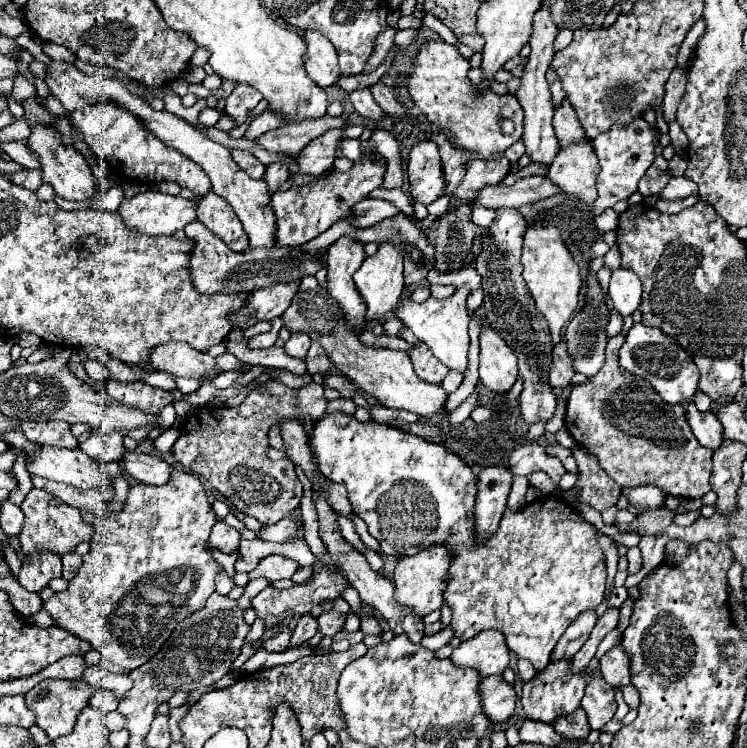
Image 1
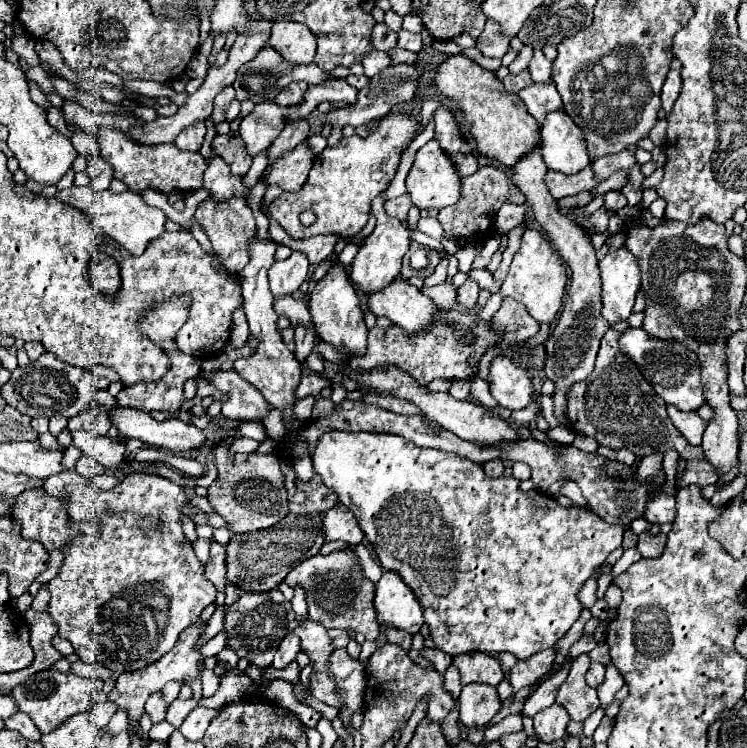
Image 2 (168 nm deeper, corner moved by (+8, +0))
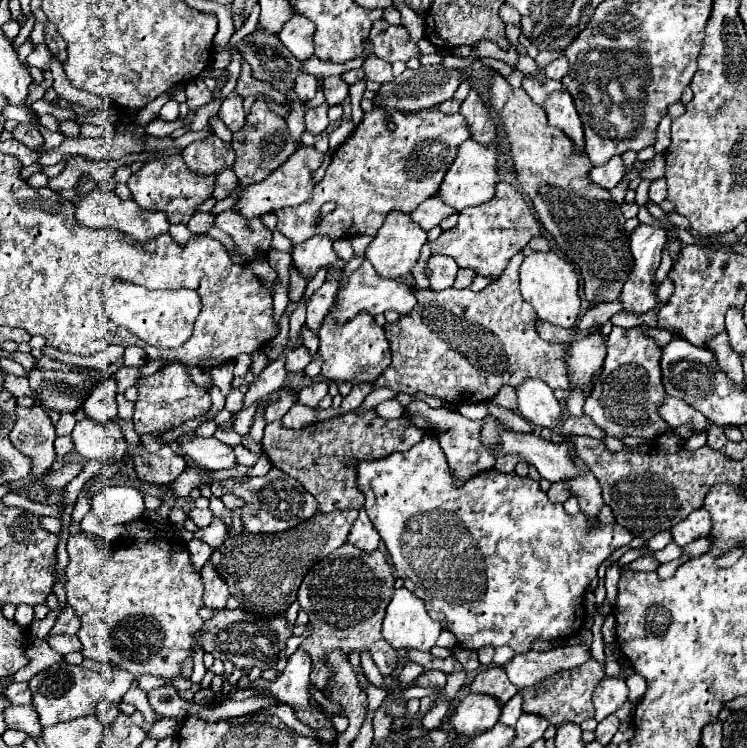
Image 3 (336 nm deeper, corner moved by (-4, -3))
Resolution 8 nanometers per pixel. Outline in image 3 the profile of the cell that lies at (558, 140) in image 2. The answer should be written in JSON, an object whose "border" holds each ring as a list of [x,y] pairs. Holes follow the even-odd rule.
{"border":[[[556,91],[552,93],[544,105],[542,105],[550,125],[562,129],[578,149],[584,149],[584,133],[582,133],[582,123],[578,117],[578,111],[574,107],[572,97],[568,95],[568,91]]]}

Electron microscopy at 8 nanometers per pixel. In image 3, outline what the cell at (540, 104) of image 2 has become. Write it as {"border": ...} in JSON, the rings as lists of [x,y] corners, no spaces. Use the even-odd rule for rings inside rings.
{"border":[[[536,71],[536,73],[530,73],[530,75],[524,77],[522,89],[532,97],[534,103],[542,105],[554,91],[562,89],[562,83],[554,81],[554,79],[548,79],[544,75],[544,71]]]}

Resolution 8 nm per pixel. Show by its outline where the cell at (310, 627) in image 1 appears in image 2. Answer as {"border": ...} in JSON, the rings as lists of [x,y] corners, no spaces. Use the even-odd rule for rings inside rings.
{"border":[[[288,632],[286,638],[280,642],[276,654],[274,654],[272,666],[274,666],[274,668],[284,668],[284,666],[288,666],[290,662],[296,660],[296,654],[298,654],[298,652],[300,652],[300,638],[298,638],[296,634]]]}

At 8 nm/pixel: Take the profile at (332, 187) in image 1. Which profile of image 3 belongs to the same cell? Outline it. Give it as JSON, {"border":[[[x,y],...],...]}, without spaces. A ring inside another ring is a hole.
{"border":[[[374,105],[348,141],[334,151],[326,175],[316,185],[312,197],[298,207],[280,209],[276,213],[276,229],[294,245],[316,233],[326,233],[332,239],[376,235],[376,227],[380,227],[390,209],[398,207],[404,213],[412,213],[418,203],[436,195],[448,167],[456,159],[460,143],[468,137],[470,131],[460,113],[444,115],[438,107],[414,113],[388,113]],[[326,201],[336,201],[336,209],[322,217],[320,207]],[[318,217],[322,217],[320,225],[316,225]]]}

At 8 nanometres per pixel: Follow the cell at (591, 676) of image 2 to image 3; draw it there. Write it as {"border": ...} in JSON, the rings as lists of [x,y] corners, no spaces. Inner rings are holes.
{"border":[[[602,679],[594,691],[594,707],[596,707],[596,721],[606,719],[608,715],[616,713],[628,699],[628,687],[622,679]]]}

